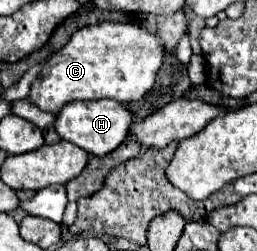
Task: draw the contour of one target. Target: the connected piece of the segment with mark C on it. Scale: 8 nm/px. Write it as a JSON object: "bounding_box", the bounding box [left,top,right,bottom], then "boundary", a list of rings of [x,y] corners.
{"bounding_box":[28,23,166,113],"boundary":[[[98,23],[76,31],[60,55],[54,55],[32,83],[28,99],[42,111],[56,113],[70,101],[116,99],[130,103],[142,99],[154,85],[162,67],[166,45],[136,23]]]}

